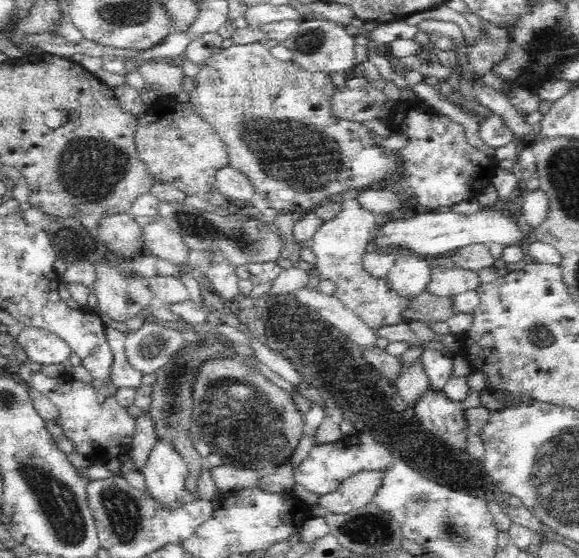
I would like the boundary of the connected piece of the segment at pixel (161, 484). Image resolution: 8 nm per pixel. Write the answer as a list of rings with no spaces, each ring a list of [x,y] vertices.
[[[157,439],[141,468],[145,477],[145,489],[161,505],[180,507],[194,500],[187,492],[185,481],[189,467],[175,443]]]

